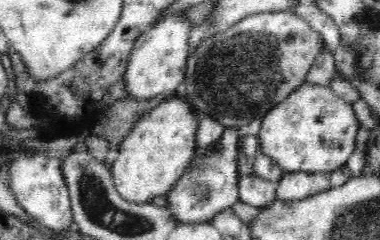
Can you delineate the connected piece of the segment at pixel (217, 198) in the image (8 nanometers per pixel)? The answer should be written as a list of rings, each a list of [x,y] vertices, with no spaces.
[[[261,118],[251,120],[246,126],[227,128],[218,141],[216,148],[209,154],[196,156],[194,166],[179,179],[179,182],[166,194],[168,208],[180,223],[211,222],[219,213],[230,209],[239,202],[239,178],[237,160],[241,156],[240,138],[244,136],[259,136]]]

